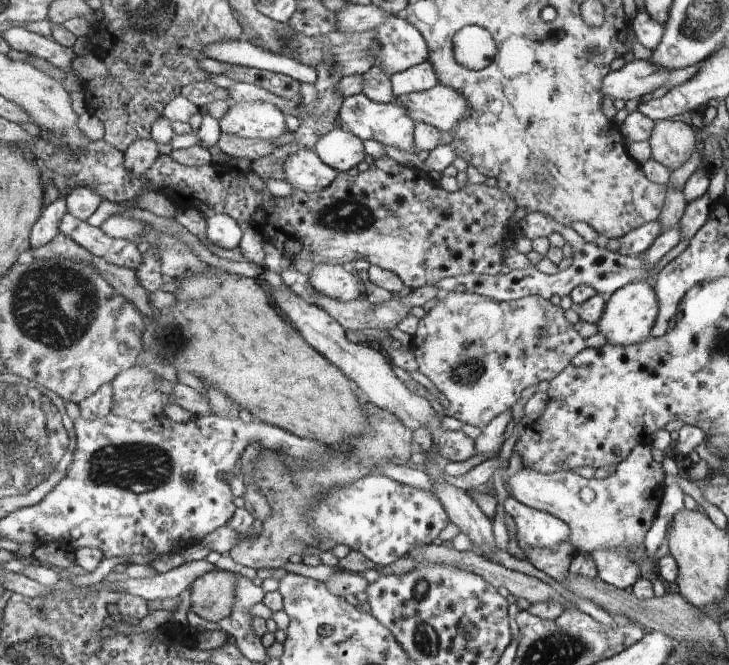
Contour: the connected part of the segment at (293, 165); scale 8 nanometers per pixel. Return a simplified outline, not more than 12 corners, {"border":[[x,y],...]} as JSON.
{"border":[[311,148],[291,154],[286,182],[307,193],[325,190],[339,172]]}

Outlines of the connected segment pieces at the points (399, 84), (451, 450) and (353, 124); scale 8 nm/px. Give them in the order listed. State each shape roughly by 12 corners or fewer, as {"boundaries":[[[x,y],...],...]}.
{"boundaries":[[[430,60],[391,78],[396,97],[440,84]],[[291,289],[274,304],[373,404],[411,431],[431,430],[452,462],[477,455],[476,440],[445,430],[431,402],[411,392],[373,343]],[[344,98],[341,127],[415,152],[415,122],[403,102]]]}

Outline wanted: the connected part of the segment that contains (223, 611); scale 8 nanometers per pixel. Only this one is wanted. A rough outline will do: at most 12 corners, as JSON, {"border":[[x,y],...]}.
{"border":[[214,567],[191,584],[190,610],[219,623],[233,614],[237,574]]}

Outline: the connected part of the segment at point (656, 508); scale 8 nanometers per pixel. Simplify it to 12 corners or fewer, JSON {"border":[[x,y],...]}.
{"border":[[639,443],[608,478],[517,469],[512,497],[556,515],[581,554],[645,540],[666,490]]}

